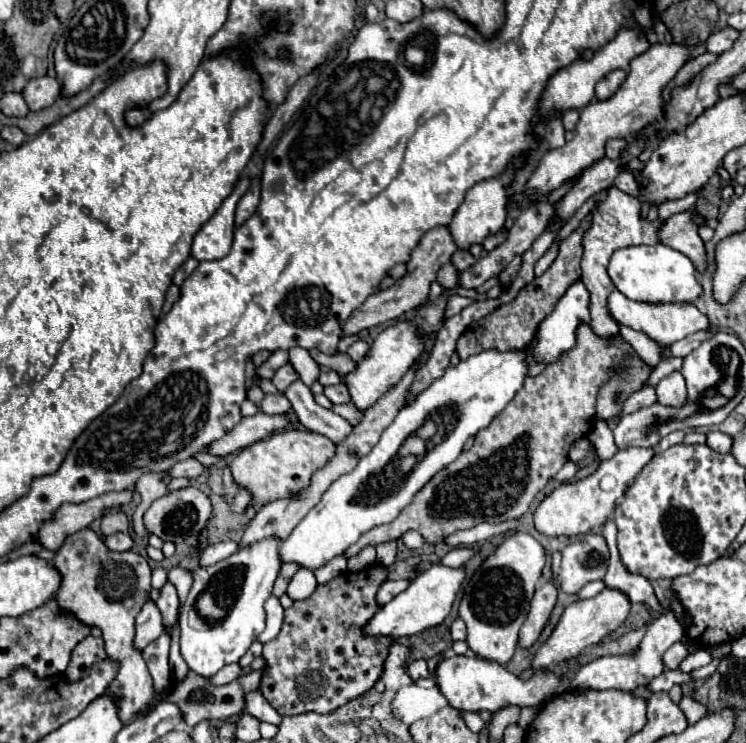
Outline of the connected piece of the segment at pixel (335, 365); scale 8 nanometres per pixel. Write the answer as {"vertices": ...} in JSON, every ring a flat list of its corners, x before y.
{"vertices":[[310,349,308,351,320,365,324,365,324,367,330,367,330,369,334,369,338,375,342,375,342,377,346,377,350,371,354,371,354,367,358,365,358,363,354,363,346,353,334,353,334,355,324,355,324,353,320,353,318,349]]}

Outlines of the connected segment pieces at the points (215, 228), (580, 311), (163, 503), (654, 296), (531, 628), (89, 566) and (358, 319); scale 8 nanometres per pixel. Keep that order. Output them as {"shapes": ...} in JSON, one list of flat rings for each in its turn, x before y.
{"shapes":[[[241,177,236,183,234,191,230,193,230,197,194,235,192,257,196,257,198,261,212,261,212,259,222,259,228,255,228,251,232,247,232,235,234,235,236,203,249,187,250,178]],[[582,281,570,285,552,315,548,315,536,331,538,347,534,349,534,357,538,361,556,361,562,351,568,351,576,343,576,327,582,321,590,321,588,299,590,295]],[[184,487,156,499,144,513,144,523,146,529,158,535,162,541,172,541,174,545,182,545,182,543,192,545,196,543,200,531,204,529,210,513,212,513,212,505,202,491,198,491,196,487]],[[662,243,618,249,610,259,608,275,620,293,640,303,696,303,702,295,692,261]],[[546,581,542,583,532,601,530,601,530,613,528,613,528,619,524,621,522,629,520,629,520,639,518,639,518,645,522,649,528,649,534,645,534,641,540,637,540,633,544,631,544,627,548,625,550,621,550,615,552,615,552,609,556,605,556,597,558,597,558,589,554,587,554,583]],[[82,529,70,535,64,545,56,551,54,567,62,573,62,585,58,591,58,603,76,615,86,625,96,625,102,629,106,653,118,665,116,677,104,695,110,695,118,703,118,717,122,723,132,723,138,717,138,711,144,709,154,699,154,685,142,651,134,647,136,615,142,605,148,601,150,593,150,565,146,557,124,551,110,551,102,539,92,529]],[[436,227,432,231,428,231,418,247,412,251,410,255,410,261,406,263,408,265,408,271,402,279,398,279,392,287,380,291,380,293,374,293,370,295,362,307,358,307,350,317,348,321,342,325,342,331,344,335,350,335,350,333,358,333,360,329,372,329,384,321,390,321,390,319,398,319,400,315,408,313,408,311,414,311,418,309,426,299,428,299,428,293,430,293,430,283,436,281,436,273,440,271,442,265,450,263,452,255,456,251,456,245,452,241,452,235,448,231,448,227]]]}

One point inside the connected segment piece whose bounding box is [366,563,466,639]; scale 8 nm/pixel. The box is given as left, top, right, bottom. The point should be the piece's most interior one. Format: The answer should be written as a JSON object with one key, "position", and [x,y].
{"position":[426,603]}

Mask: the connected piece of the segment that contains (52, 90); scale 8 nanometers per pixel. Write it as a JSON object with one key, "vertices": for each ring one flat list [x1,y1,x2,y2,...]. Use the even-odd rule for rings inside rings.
{"vertices":[[38,77,30,79,30,83,22,91,26,105,30,111,40,111,44,107,50,107,54,99,60,95,60,83,52,77]]}

